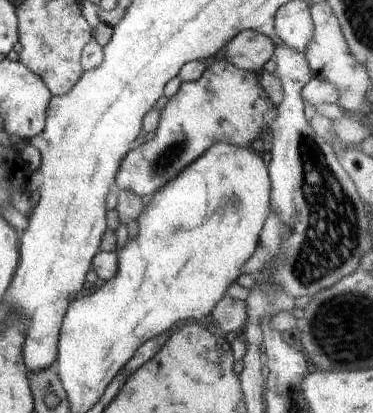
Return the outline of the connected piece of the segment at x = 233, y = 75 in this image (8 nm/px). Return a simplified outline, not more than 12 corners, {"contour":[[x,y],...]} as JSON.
{"contour":[[216,60],[164,101],[115,190],[152,196],[216,142],[262,142],[256,75]]}

